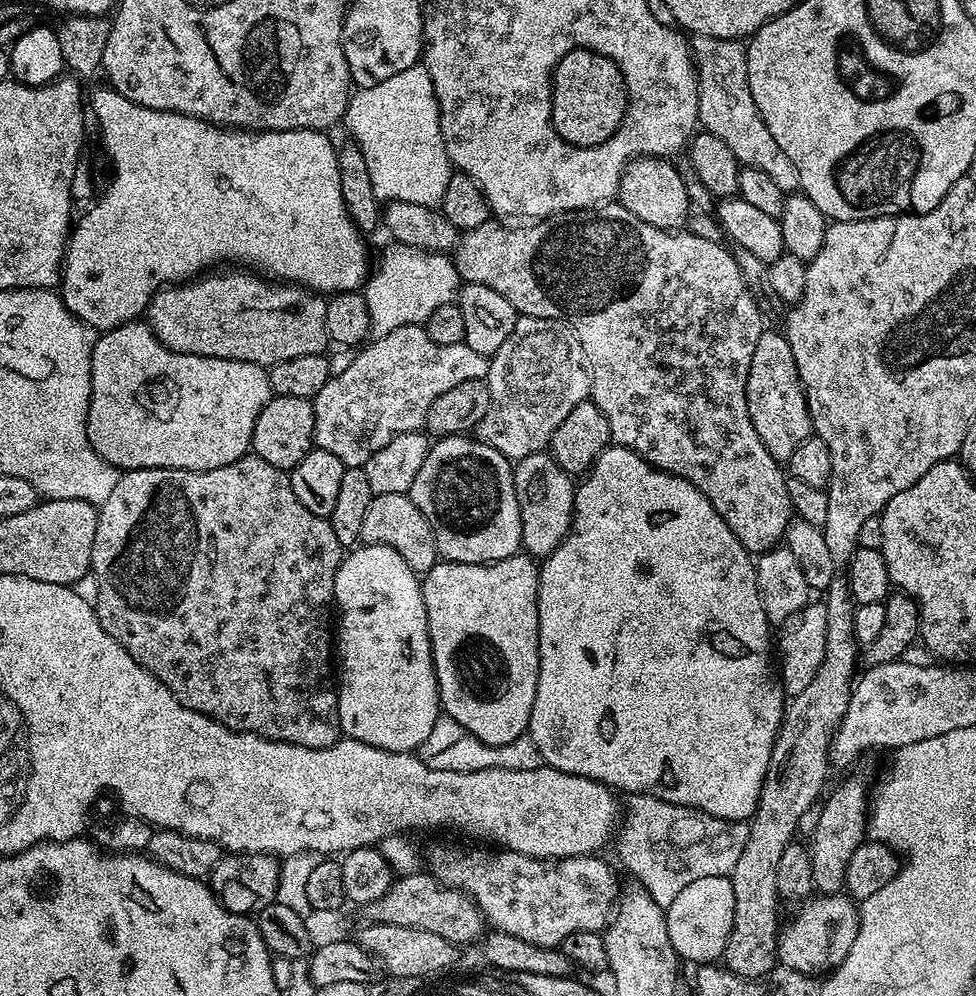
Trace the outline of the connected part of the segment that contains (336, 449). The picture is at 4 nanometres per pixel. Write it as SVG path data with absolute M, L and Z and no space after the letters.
M418 324L398 326L398 330L390 330L390 334L375 337L371 342L365 343L356 354L341 372L339 369L328 377L326 386L318 390L312 406L315 447L330 450L330 454L339 458L345 468L362 468L374 453L382 450L386 442L390 442L390 438L421 431L425 427L426 414L438 394L446 394L446 390L454 390L454 386L467 380L484 380L490 363L489 357L478 354L478 350L470 350L468 344L442 346L434 342L427 327Z

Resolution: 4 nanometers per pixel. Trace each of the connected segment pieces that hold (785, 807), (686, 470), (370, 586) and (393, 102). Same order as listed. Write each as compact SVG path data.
M836 574L830 582L826 595L822 600L826 606L826 650L822 654L822 666L814 674L814 678L797 696L787 701L784 709L784 720L780 723L780 732L770 754L770 766L766 770L766 778L762 782L762 794L758 798L756 812L750 817L749 837L742 849L742 856L735 863L731 872L732 881L732 933L724 947L723 967L729 972L738 974L747 980L763 980L773 968L777 967L776 942L778 939L778 923L776 924L776 904L778 905L778 861L782 858L782 850L793 843L796 827L800 819L808 812L808 807L821 799L820 791L824 788L824 779L830 773L828 748L832 744L834 734L846 714L846 706L850 706L850 698L854 681L858 676L856 660L861 659L862 648L854 638L854 614L857 602L852 596L847 575Z
M618 202L563 213L559 217L519 225L520 228L516 229L499 224L501 223L497 219L489 218L482 226L463 233L457 241L452 257L461 281L497 290L498 294L512 303L519 315L563 320L568 324L575 330L587 362L590 399L600 407L602 414L606 414L612 440L619 447L634 450L655 468L690 482L690 486L698 486L698 490L702 490L702 494L710 498L710 506L714 506L714 510L722 514L722 522L726 522L726 526L734 530L734 538L742 542L749 554L759 554L777 547L785 539L788 525L794 519L792 503L786 490L786 479L782 475L781 461L774 459L766 446L762 446L762 438L758 438L758 430L754 430L754 422L750 422L750 410L746 402L746 382L750 374L750 362L754 362L754 346L758 346L758 338L766 331L766 324L760 317L760 308L756 305L755 298L752 297L753 289L744 280L733 253L728 248L724 249L723 243L698 238L698 234L687 230L672 231L650 226L650 222L642 222L642 218L630 214L630 210L626 210Z
M377 544L356 546L345 555L338 566L338 574L334 578L334 604L338 609L338 623L334 628L334 652L338 657L338 691L336 697L338 698L338 718L340 719L341 733L349 740L366 742L366 746L374 746L378 750L415 753L422 746L422 742L426 742L430 729L434 727L434 722L442 714L440 691L436 685L436 667L432 661L432 647L430 646L421 577L412 571L406 558L402 558L402 554L398 554L398 550L394 550L390 546L378 546Z
M418 62L414 66L410 66L410 70L402 70L402 74L394 74L394 78L386 78L386 82L378 82L369 88L356 88L348 97L348 108L344 111L343 123L348 124L348 132L351 139L362 150L362 158L366 158L366 170L370 170L370 182L374 182L374 194L382 202L414 202L418 206L426 206L427 208L436 208L440 203L442 194L446 194L446 182L452 177L453 167L448 162L448 155L444 149L444 139L442 138L442 130L440 129L440 111L438 110L438 102L434 94L434 86L430 82L430 74L423 63Z

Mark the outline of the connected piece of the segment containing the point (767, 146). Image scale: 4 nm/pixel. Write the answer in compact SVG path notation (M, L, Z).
M693 35L690 40L692 61L696 69L698 86L698 121L703 131L714 134L730 146L734 158L745 168L762 170L785 194L799 189L800 179L794 162L782 154L782 146L774 142L758 106L754 106L754 94L750 94L750 78L746 74L748 49L739 40Z

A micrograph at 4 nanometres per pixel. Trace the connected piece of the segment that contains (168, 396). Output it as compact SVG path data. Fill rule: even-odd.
M132 320L117 328L101 331L96 338L92 351L92 389L90 390L90 410L86 422L86 434L90 438L90 446L106 462L121 470L134 468L185 468L186 470L214 470L227 464L238 462L238 458L249 455L254 434L254 422L258 414L262 414L262 406L271 400L274 393L268 381L268 368L263 363L251 364L237 360L223 360L213 356L195 356L194 354L178 354L172 352L150 330L146 322Z

